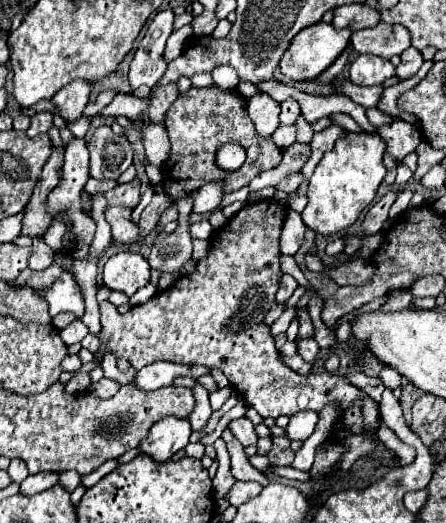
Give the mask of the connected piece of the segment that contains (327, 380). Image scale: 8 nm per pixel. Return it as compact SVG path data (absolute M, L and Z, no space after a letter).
M257 200L253 204L247 204L241 212L237 212L225 228L213 234L211 238L211 252L207 258L197 262L197 268L193 274L181 276L175 286L169 286L167 290L157 292L149 302L141 306L133 306L127 314L119 314L117 306L113 306L109 300L99 304L101 312L101 348L99 352L93 354L93 362L101 364L103 354L111 352L115 358L125 358L135 370L141 370L145 364L153 364L157 360L169 360L169 362L179 362L179 364L203 364L209 368L221 370L229 384L233 386L235 392L241 394L247 406L255 408L259 416L293 416L303 410L313 410L321 412L325 406L335 404L339 412L347 412L353 402L359 402L361 406L361 416L363 424L367 430L363 432L365 438L375 442L375 450L367 456L361 456L349 472L361 470L361 464L365 460L379 460L379 466L387 466L391 462L399 462L397 456L391 454L391 450L377 440L375 432L381 424L379 418L379 404L363 394L359 388L351 386L343 376L333 376L333 374L309 374L309 376L299 376L295 374L289 366L283 364L279 350L275 348L275 338L271 336L271 326L265 324L267 312L275 306L275 292L279 290L279 280L281 280L281 270L279 270L279 234L283 228L287 208L279 202L273 200Z

